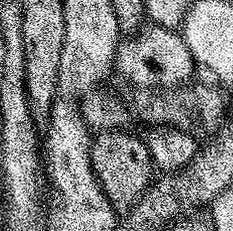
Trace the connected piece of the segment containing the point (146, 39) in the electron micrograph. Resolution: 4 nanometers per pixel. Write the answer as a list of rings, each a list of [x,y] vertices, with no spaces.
[[[145,27],[143,30],[129,35],[116,51],[115,71],[136,90],[167,90],[191,85],[192,75],[198,72],[196,60],[190,54],[190,46],[186,46],[183,35],[170,28]]]

